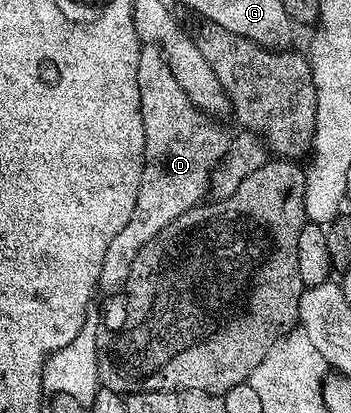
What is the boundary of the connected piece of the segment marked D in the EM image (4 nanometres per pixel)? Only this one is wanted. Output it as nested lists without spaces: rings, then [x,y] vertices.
[[[144,48],[140,51],[138,64],[138,96],[140,97],[140,111],[142,112],[142,132],[144,133],[144,167],[138,200],[134,204],[132,219],[110,240],[110,248],[106,248],[106,256],[102,260],[102,272],[99,285],[108,292],[123,287],[132,274],[132,265],[140,254],[143,246],[151,247],[156,237],[168,225],[179,223],[189,212],[195,211],[205,201],[212,185],[212,174],[226,156],[230,134],[227,134],[209,115],[201,113],[187,98],[186,92],[179,86],[165,62],[164,55],[159,49]]]

